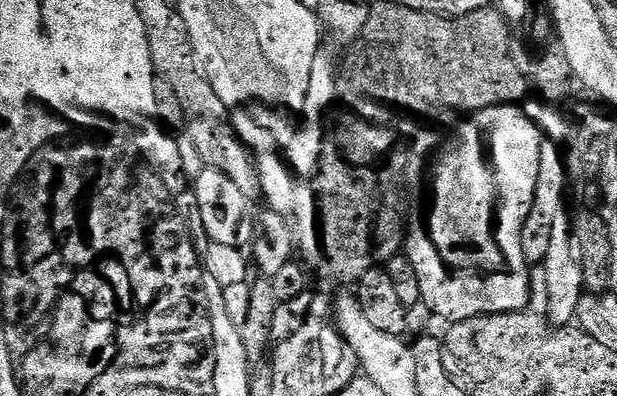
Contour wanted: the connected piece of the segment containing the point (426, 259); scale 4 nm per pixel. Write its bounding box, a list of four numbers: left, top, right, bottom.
[403,105,543,323]

